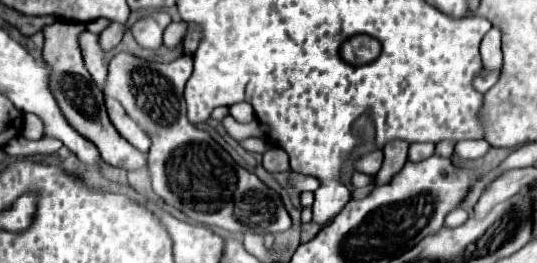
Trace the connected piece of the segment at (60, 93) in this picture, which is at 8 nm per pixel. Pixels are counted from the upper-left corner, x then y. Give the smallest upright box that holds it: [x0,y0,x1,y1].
[43,21,147,169]

